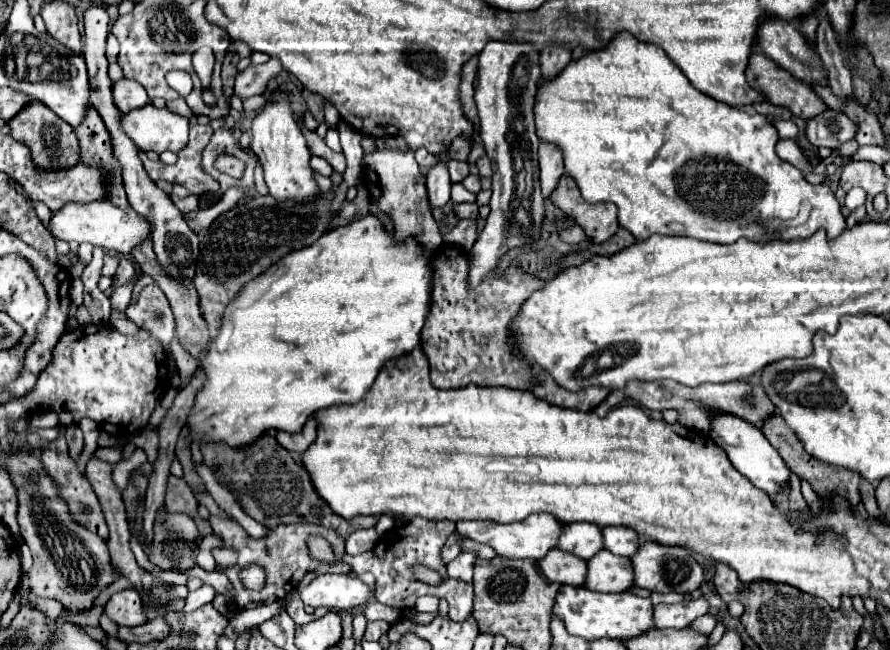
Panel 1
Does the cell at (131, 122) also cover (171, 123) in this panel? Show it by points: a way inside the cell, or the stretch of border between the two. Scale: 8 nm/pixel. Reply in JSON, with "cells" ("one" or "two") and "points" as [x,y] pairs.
{"cells":"one","points":[[149,119]]}

